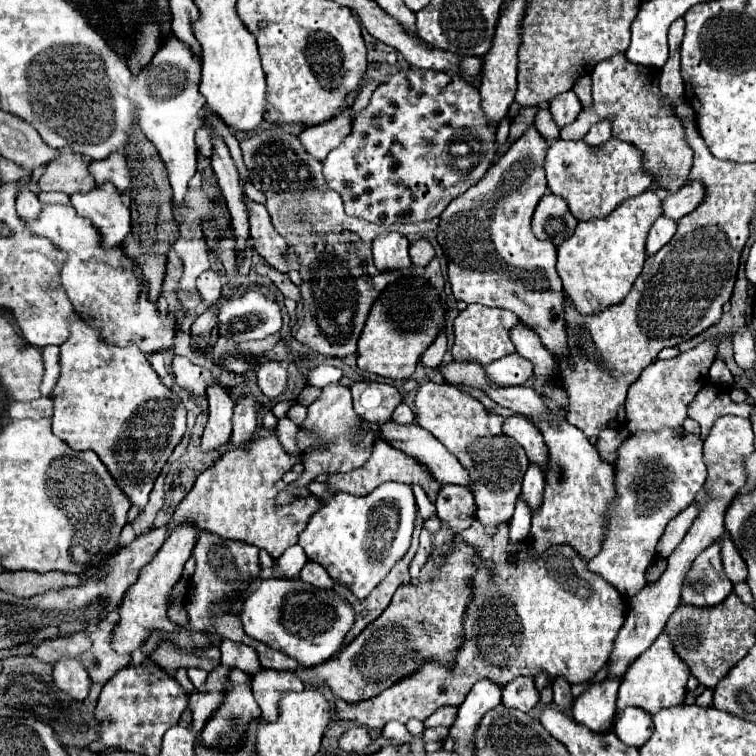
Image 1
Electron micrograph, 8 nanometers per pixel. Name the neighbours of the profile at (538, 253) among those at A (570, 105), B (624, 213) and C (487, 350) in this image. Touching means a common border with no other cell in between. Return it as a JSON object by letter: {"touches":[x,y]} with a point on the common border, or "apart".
{"A":"apart","B":{"touches":[558,275]},"C":{"touches":[496,307]}}

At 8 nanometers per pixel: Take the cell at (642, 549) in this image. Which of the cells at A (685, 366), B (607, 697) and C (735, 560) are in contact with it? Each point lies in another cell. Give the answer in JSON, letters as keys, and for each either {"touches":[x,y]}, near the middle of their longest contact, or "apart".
{"A":{"touches":[658,431]},"B":"apart","C":"apart"}

